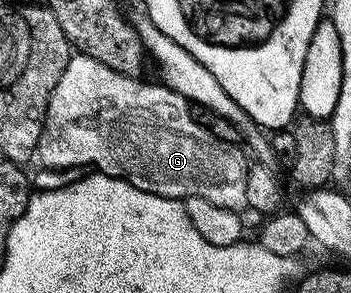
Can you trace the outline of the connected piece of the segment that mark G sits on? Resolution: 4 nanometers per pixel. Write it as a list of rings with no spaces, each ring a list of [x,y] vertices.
[[[74,55],[71,56],[68,67],[64,67],[64,75],[60,75],[60,83],[56,83],[56,91],[52,91],[52,99],[48,103],[48,111],[46,112],[46,122],[40,135],[36,161],[46,169],[74,169],[77,165],[90,165],[86,167],[99,173],[106,173],[109,177],[118,177],[122,181],[127,181],[132,187],[136,187],[140,191],[148,191],[152,195],[175,199],[199,197],[200,199],[208,199],[208,203],[216,203],[216,207],[237,210],[238,205],[246,200],[246,170],[248,168],[247,154],[245,152],[242,154],[238,148],[239,146],[233,142],[216,139],[216,135],[212,135],[212,131],[208,131],[194,118],[191,102],[166,85],[161,83],[149,85],[146,79],[125,77],[122,73],[112,71],[112,67],[104,67],[104,63],[100,63],[96,59]]]

